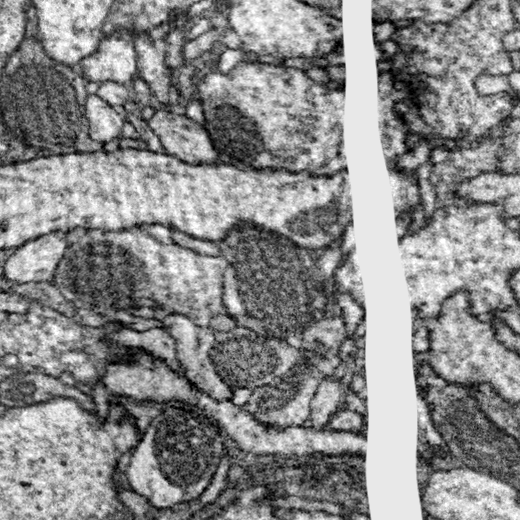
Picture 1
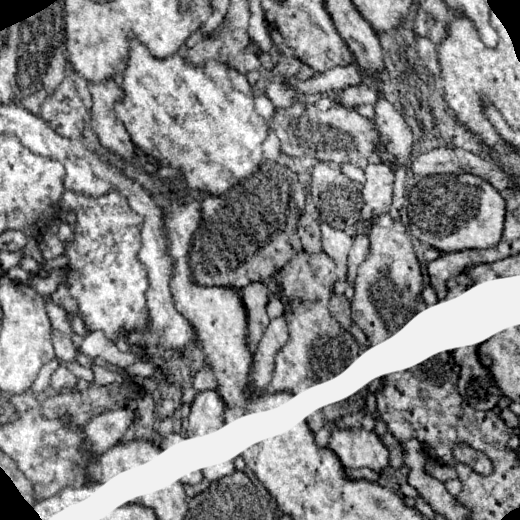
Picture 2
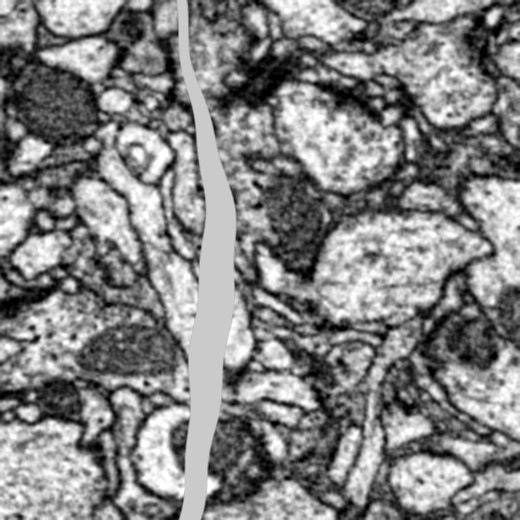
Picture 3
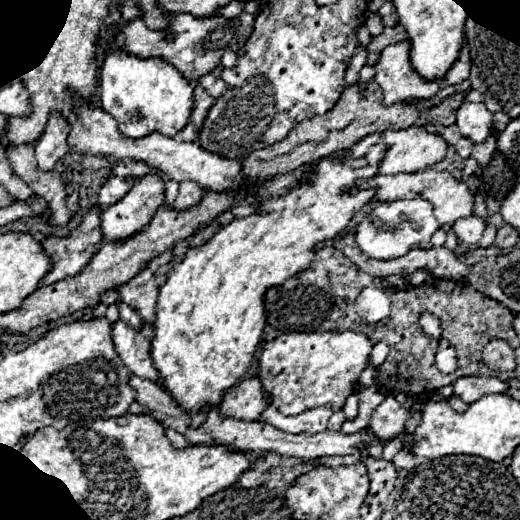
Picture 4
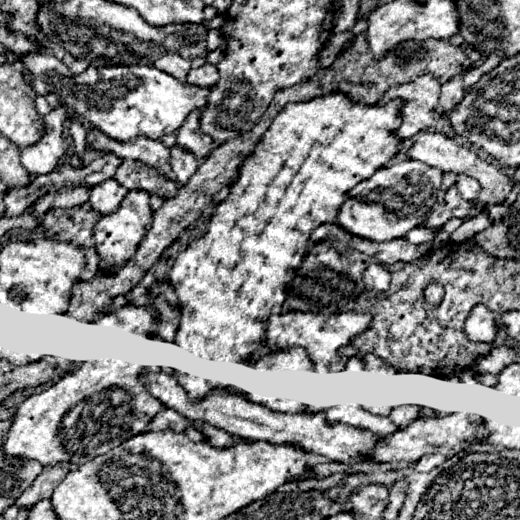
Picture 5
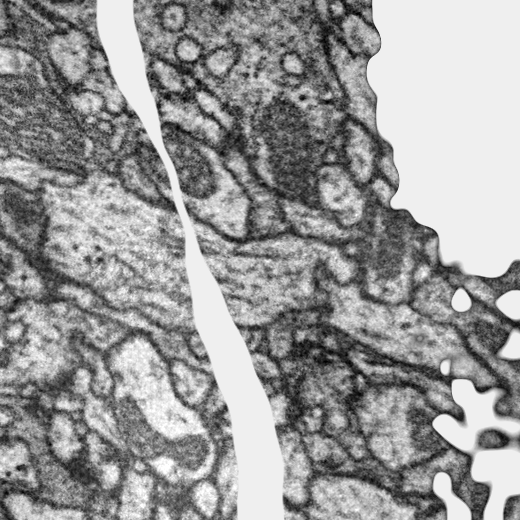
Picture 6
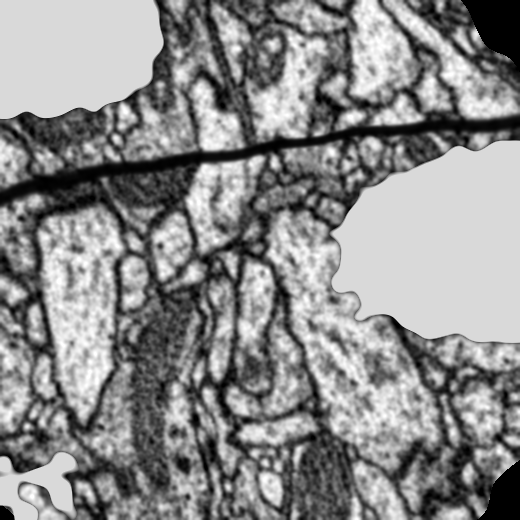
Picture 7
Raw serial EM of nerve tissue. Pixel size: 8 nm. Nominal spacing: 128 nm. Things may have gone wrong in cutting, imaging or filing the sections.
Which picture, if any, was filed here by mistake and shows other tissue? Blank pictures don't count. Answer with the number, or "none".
none

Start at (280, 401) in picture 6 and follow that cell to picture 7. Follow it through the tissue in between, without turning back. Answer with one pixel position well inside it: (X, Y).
(371, 146)

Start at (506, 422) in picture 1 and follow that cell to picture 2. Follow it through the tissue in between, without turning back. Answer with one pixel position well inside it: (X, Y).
(300, 25)

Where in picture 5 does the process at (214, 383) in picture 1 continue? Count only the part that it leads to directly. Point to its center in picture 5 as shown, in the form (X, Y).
(104, 198)

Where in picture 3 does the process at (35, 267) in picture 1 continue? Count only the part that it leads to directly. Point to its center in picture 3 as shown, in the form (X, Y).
(42, 251)

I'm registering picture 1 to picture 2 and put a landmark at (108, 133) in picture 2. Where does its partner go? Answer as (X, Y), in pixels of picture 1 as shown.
(454, 187)

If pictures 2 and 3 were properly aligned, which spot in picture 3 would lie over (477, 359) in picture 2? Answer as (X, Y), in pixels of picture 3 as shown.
(78, 403)

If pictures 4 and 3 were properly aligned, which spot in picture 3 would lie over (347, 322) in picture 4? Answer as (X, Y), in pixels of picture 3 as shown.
(278, 153)

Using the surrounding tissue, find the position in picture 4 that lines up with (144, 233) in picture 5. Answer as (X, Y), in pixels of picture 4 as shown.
(143, 236)

